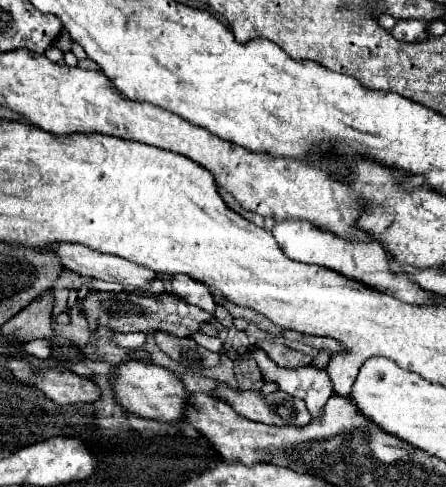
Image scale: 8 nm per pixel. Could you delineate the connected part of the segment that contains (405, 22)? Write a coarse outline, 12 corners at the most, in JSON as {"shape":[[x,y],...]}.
{"shape":[[402,19],[391,30],[400,41],[429,38],[430,22]]}

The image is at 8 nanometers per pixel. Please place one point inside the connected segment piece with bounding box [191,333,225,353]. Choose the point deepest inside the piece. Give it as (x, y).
(214, 344)

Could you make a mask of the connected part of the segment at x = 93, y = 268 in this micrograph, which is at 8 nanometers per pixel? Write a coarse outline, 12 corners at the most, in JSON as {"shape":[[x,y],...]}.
{"shape":[[81,243],[53,245],[65,269],[141,289],[155,271]]}

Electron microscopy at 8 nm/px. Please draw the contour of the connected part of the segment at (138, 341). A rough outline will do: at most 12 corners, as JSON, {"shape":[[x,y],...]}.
{"shape":[[111,333],[119,347],[137,349],[145,345],[145,333]]}

